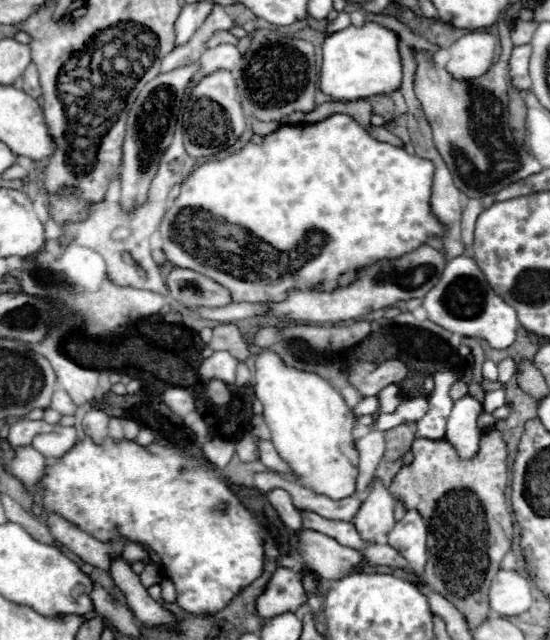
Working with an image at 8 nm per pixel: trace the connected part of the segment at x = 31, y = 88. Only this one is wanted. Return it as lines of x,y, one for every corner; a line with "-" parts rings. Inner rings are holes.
30,63
24,71
24,87
22,87
28,95
32,97
40,97
42,95
42,89
40,89
40,83
38,83
38,69
34,63

